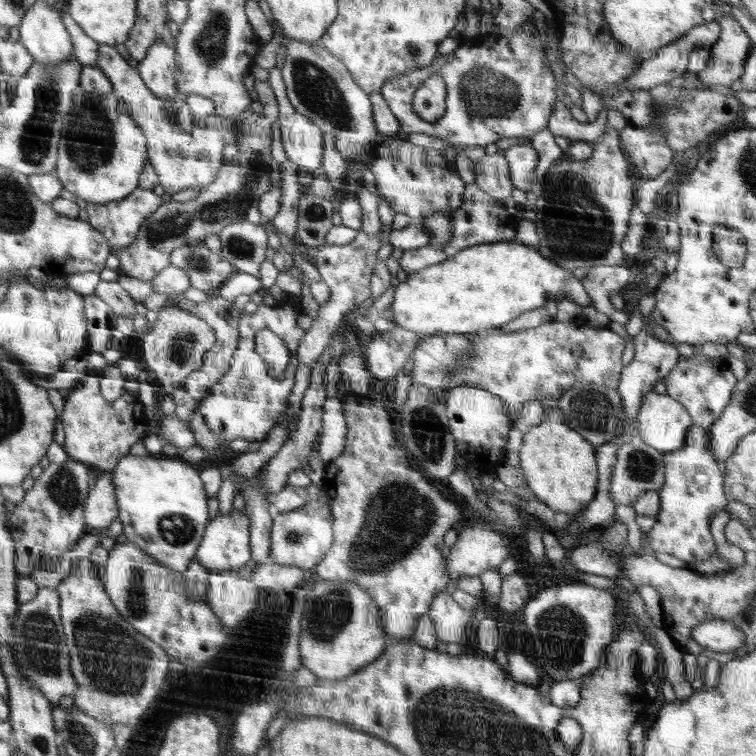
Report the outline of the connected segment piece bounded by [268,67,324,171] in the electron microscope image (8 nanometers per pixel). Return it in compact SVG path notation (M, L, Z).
M280 68L269 70L268 81L279 106L281 141L288 160L306 170L318 170L323 160L323 130L290 104Z

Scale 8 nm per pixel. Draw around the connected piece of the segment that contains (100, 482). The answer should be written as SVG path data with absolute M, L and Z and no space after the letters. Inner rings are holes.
M110 472L102 473L92 488L84 511L84 522L87 532L97 532L108 528L113 520L118 517L116 496L112 486L112 475Z

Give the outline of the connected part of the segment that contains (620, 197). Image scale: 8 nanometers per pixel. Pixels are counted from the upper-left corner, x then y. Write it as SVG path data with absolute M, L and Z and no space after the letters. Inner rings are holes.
M607 128L605 133L603 134L600 140L596 141L593 151L592 158L588 158L588 160L559 160L554 166L548 169L548 172L545 176L545 183L543 184L543 191L540 196L537 197L537 201L535 202L535 213L536 213L536 220L533 222L536 225L536 230L539 236L539 242L534 246L534 248L544 257L549 258L552 262L558 264L563 269L573 271L575 268L584 268L589 269L592 267L599 267L599 266L614 266L620 265L623 267L630 268L631 261L628 260L628 257L622 251L622 247L620 247L620 243L628 230L628 219L630 216L630 210L632 210L634 202L636 198L636 193L634 190L640 187L640 185L646 181L647 179L652 178L643 178L640 176L642 180L639 185L633 187L633 182L630 179L630 167L631 164L624 158L620 148L620 140L619 140L619 132L616 129Z

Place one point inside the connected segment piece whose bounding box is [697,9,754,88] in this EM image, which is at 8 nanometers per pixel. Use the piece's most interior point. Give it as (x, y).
(727, 56)

